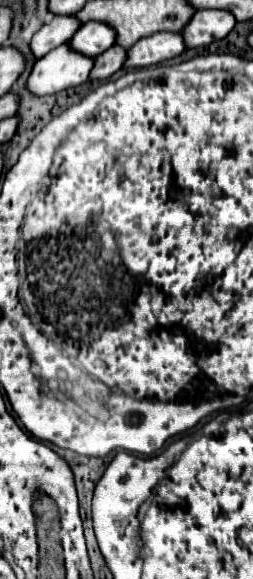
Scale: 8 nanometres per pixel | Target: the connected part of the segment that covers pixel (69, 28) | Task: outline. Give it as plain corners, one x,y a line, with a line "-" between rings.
54,16
52,22
44,24
38,32
34,32
30,42
30,52
34,58
46,56
50,50
58,48
66,40
72,38
72,34
78,30
80,22
74,16

